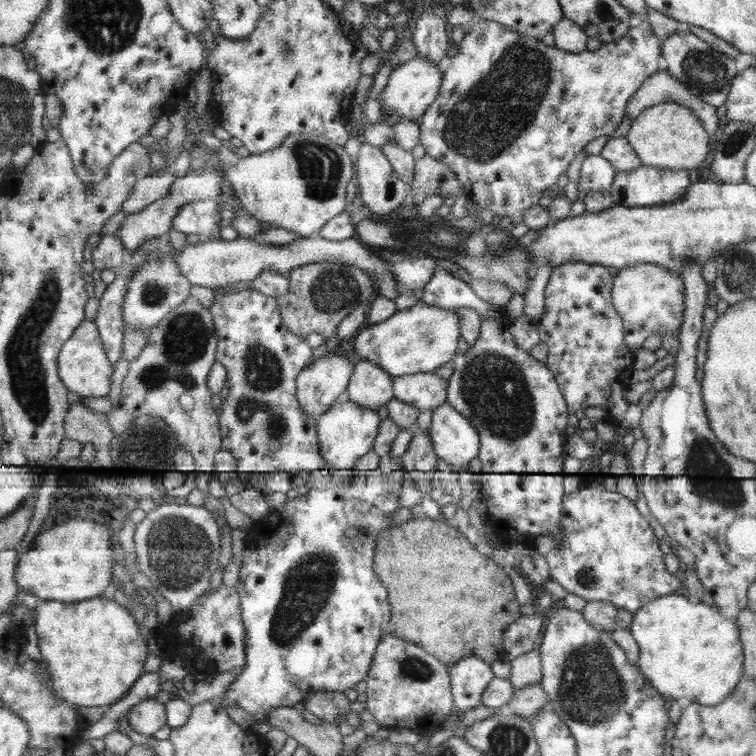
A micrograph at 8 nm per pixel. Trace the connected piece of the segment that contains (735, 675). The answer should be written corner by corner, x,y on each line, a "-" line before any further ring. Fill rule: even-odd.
674,593
653,598
633,613
633,622
628,630
640,652
636,668
662,697
713,706
733,690
742,676
742,647
735,618
723,618
714,606
712,608
705,602
692,603

